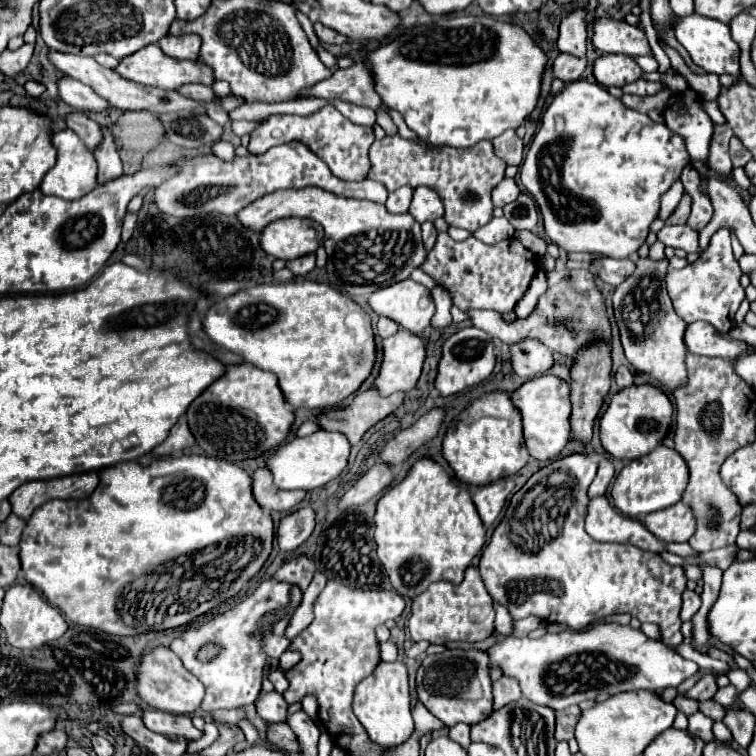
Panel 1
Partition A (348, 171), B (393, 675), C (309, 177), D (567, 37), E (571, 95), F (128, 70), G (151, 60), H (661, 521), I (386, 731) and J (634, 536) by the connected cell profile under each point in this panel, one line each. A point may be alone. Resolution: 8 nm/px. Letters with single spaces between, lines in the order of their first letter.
A
B I
C
D
E
F G
H
J

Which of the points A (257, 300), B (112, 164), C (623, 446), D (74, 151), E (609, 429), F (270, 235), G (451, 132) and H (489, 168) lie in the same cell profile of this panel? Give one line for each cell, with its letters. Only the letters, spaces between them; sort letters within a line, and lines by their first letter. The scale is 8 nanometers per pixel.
A
B
C E
D
F
G
H

